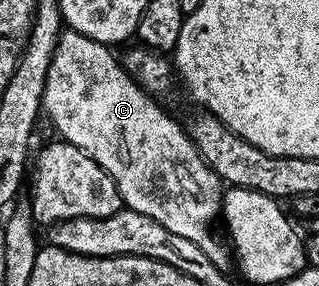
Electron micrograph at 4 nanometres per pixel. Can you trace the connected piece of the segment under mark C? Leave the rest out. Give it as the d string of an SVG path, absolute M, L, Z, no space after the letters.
M70 29L64 30L49 65L43 90L42 114L51 118L62 142L77 145L77 149L93 157L93 161L97 161L97 165L101 165L101 169L113 177L126 210L153 217L153 221L169 229L169 233L177 233L177 237L193 241L197 249L210 252L211 242L215 239L215 223L217 227L223 210L224 184L219 175L209 169L187 136L184 124L178 123L169 112L162 111L155 104L158 102L135 84L117 55L111 51L114 50L108 44L98 43Z

